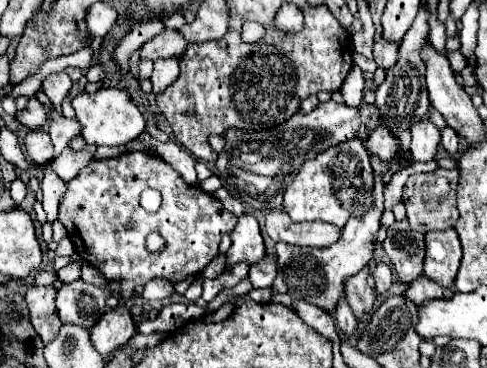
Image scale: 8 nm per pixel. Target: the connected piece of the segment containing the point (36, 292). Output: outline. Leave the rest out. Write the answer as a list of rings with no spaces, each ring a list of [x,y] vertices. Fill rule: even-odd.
[[[30,287],[24,295],[24,299],[28,303],[28,311],[30,311],[30,323],[36,329],[36,333],[40,335],[44,345],[56,337],[56,333],[62,325],[58,319],[58,313],[56,313],[54,297],[56,297],[54,287]]]

